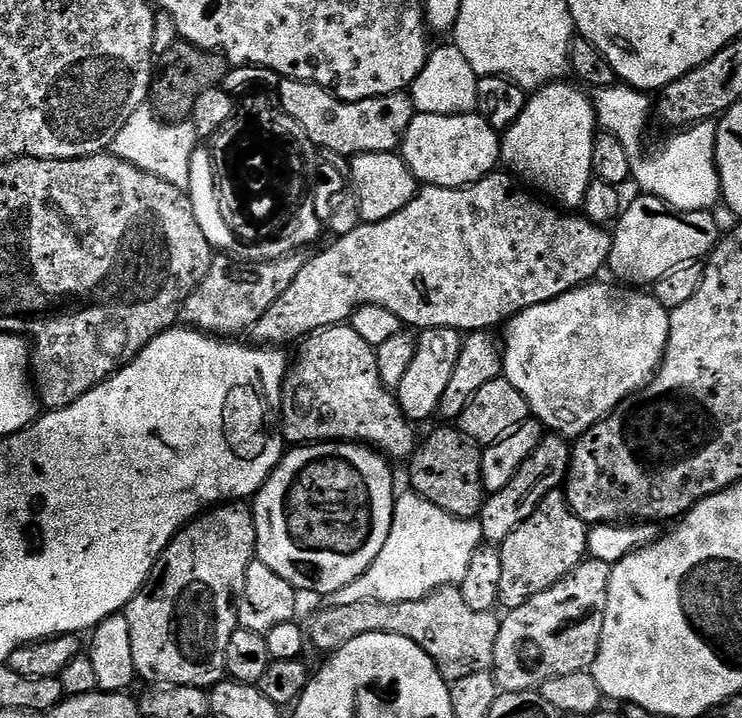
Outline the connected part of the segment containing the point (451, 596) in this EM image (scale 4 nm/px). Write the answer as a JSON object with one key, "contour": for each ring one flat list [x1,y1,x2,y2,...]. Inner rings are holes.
{"contour":[[453,586,439,588,426,598,418,598,414,602,374,602,373,600,367,600,366,602,354,602,350,606,338,606,337,608,325,606,313,618,312,625,307,625,306,636,311,647,313,644,318,651,324,652,323,654,336,652,342,646,346,646,346,642,354,642,354,638,359,636,394,634,402,638,410,638,410,642,422,646,422,650,426,650,426,654,430,654,434,666,438,666,438,670,444,675,445,680,451,682,466,678,470,674,487,672,491,669,492,659,494,658,494,642,498,642,498,634,500,633,501,617,496,615,495,611,479,612,478,610,470,610,470,606,462,598,459,587]]}

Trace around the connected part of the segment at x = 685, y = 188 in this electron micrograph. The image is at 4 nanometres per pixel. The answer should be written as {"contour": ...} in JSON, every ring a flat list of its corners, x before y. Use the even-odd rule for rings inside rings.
{"contour":[[627,86,597,88,594,92,594,107,597,125,603,131,614,134,614,138,622,142,626,154,630,154,632,159,631,179,634,184,636,180,641,193,656,196,676,212,712,212,715,204,721,203,720,175,716,165,716,120,704,120,701,124,694,124,677,131,665,142,664,149,660,153,652,152,647,156,644,153,644,135,648,132,648,119,653,119,654,116,654,104,645,93]]}

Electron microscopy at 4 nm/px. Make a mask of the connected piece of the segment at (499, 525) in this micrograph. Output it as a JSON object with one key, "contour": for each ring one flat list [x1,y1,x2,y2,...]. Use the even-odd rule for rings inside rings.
{"contour":[[555,434,545,435,538,450,534,450,534,454,530,454,530,458,522,462,522,470,518,470,518,474,510,478,510,486,506,486,506,490,491,493,485,499,478,517,484,540,499,546,503,540,510,538,510,534,514,534,514,530,518,530,518,526,522,526,522,522,526,522,526,518,530,518,530,514,538,510,542,498,557,491,567,481,568,467,571,464,572,448,569,441]]}

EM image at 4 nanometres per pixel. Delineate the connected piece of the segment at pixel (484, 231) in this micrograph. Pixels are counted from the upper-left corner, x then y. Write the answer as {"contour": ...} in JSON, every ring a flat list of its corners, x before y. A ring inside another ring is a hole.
{"contour":[[497,170,491,172,489,176,485,176,477,184,470,184,466,188,424,186,417,191,416,197,410,203,402,206,402,210,398,210,398,214,390,214,390,218,373,224,361,222,357,228,350,230,350,234,336,236,329,248,322,249,317,256,309,255,305,259,302,271,298,273,298,278,294,278,294,283,282,293,282,298,278,298,278,302,274,302,274,306,270,306,270,310,266,310,266,314,262,314,262,318,258,318,258,322,254,322,254,326,250,329,251,343,256,346,284,346,280,344,288,344,291,340,303,341,313,332,323,328,333,328,336,324,348,324,353,314,367,304,382,306,386,310,390,310,390,314,398,314,401,325,412,330,455,328,461,334,496,330,507,325,513,316,517,316,518,313,530,306,550,302,554,298,566,294,572,288,579,288,582,284,595,281,599,277,596,275,600,271,602,273,605,271,608,255,612,249,609,229,599,224,591,224,589,220,584,219,583,215,565,214,559,207,537,198,531,191,525,190,523,187,516,188,515,183,517,184,517,181,507,171]]}

